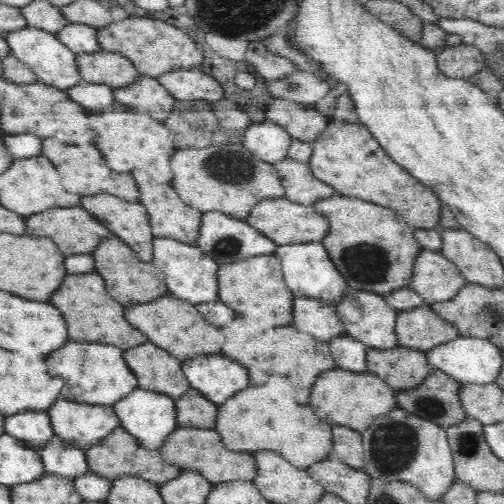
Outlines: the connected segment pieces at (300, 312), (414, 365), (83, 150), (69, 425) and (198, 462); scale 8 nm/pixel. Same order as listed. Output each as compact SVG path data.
M310 297L295 298L292 326L300 332L308 332L326 342L332 337L346 334L333 305Z
M398 346L388 350L369 348L366 372L379 376L393 389L417 387L430 373L424 351Z
M46 138L44 146L42 146L42 156L50 158L54 162L54 166L58 168L58 172L62 174L62 178L66 178L64 180L64 188L72 190L74 194L92 196L92 194L108 192L112 196L118 196L118 198L124 198L124 200L132 202L137 202L139 199L138 188L136 188L134 178L130 174L116 174L116 172L112 172L106 166L104 156L92 144L90 146L66 146L66 144L56 142L54 138Z
M84 403L84 414L49 414L54 435L74 447L92 446L120 427L113 405Z
M176 428L172 434L164 440L164 446L158 449L160 454L170 454L178 458L181 471L196 471L213 485L237 480L252 481L257 473L257 465L254 456L250 453L236 453L226 450L222 438L214 432L214 429L204 428Z

